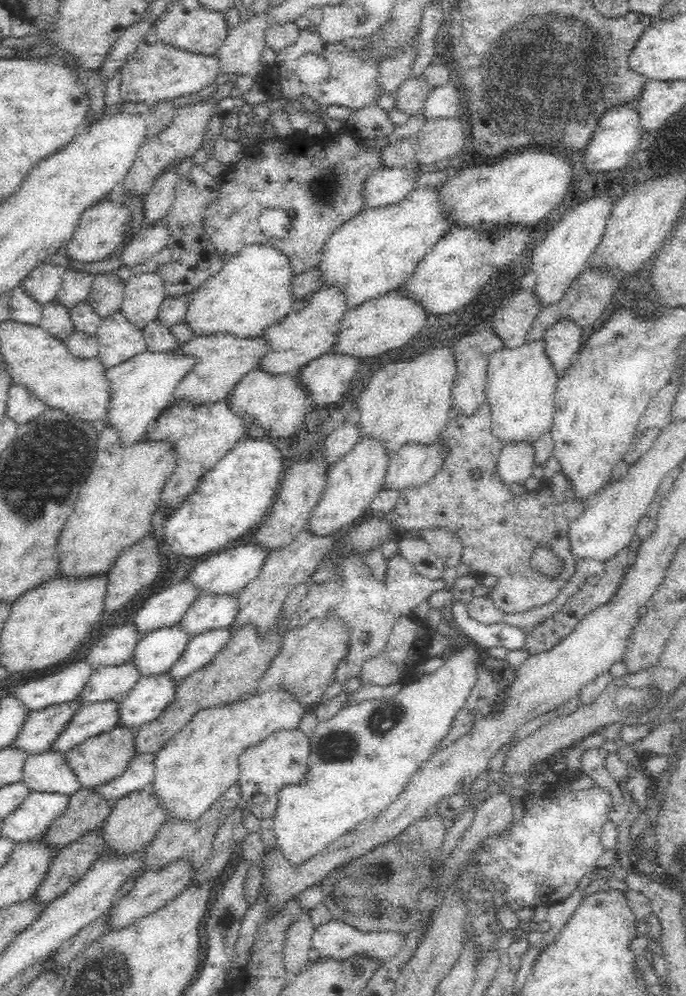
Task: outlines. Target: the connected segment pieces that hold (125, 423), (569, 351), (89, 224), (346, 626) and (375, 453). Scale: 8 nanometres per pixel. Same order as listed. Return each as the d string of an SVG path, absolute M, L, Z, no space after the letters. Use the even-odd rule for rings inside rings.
M142 352L103 372L105 382L109 384L108 404L105 417L97 425L115 430L122 448L130 448L141 440L148 425L172 402L172 393L176 384L191 369L193 360L187 356L169 352Z
M562 317L544 334L546 353L558 375L562 376L575 358L575 354L583 347L585 341L582 332L584 327L578 325L576 320Z
M104 198L81 214L72 238L65 243L61 251L70 260L80 262L80 264L90 264L90 262L105 260L106 256L110 256L118 246L124 244L131 236L130 222L132 222L132 216L126 205Z
M332 607L325 610L325 615L312 617L306 624L290 628L283 641L280 655L270 664L264 678L260 679L260 691L284 687L298 693L298 699L314 707L336 678L338 666L346 660L353 650L352 625L340 617Z
M361 435L359 441L330 467L328 484L312 514L309 530L313 530L317 536L328 536L337 534L343 526L352 525L364 518L370 511L374 497L384 487L389 456L388 445L384 439Z

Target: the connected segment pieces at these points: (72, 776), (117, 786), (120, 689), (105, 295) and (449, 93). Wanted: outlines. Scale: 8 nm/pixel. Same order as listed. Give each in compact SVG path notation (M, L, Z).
M54 747L28 755L22 770L22 781L28 783L31 792L72 795L81 787L78 775L66 759L66 752Z
M154 751L138 753L132 758L130 766L120 776L109 780L102 786L94 787L94 790L107 800L115 802L130 792L150 788L154 778L154 770L156 770L154 760L156 760Z
M132 660L95 668L90 682L84 686L78 699L84 699L84 703L91 703L114 697L126 698L140 678L143 678L142 669Z
M99 273L93 276L93 285L86 302L104 319L120 310L124 295L124 285L113 274Z
M449 81L444 86L432 89L424 100L424 108L420 114L426 119L453 118L457 116L460 104L456 84Z

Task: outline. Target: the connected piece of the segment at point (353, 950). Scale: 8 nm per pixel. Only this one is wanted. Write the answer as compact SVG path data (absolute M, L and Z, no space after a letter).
M332 919L324 924L318 925L312 936L311 946L318 950L321 958L329 958L330 960L346 960L352 956L365 956L368 960L375 962L383 962L387 958L394 956L400 946L402 946L403 933L392 931L372 931L362 932L352 925Z

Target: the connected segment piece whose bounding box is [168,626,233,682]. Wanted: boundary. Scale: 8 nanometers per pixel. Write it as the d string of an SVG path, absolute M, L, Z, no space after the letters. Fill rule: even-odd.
M230 626L195 634L184 650L183 656L180 656L168 673L176 679L176 682L180 682L185 676L204 668L226 647L232 633Z

